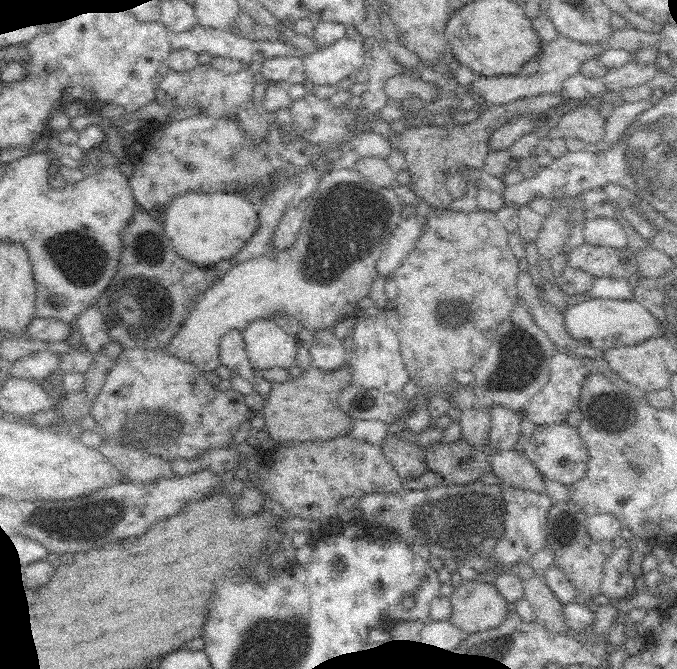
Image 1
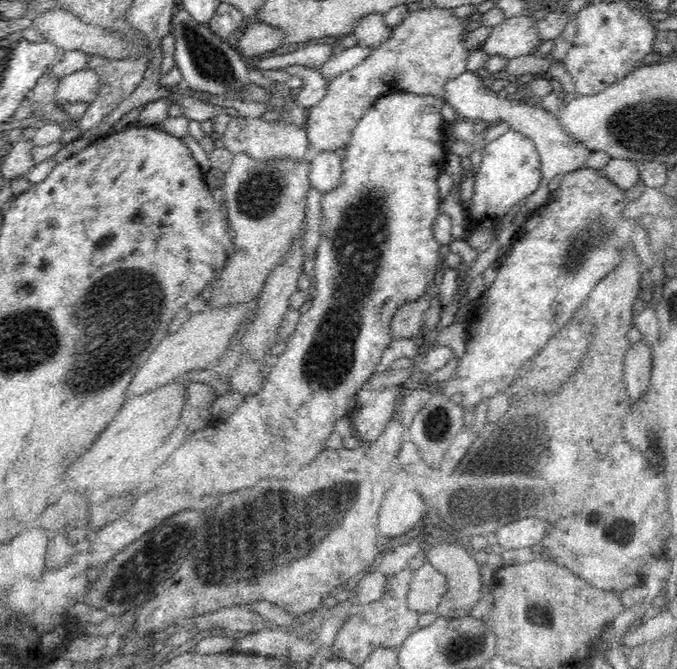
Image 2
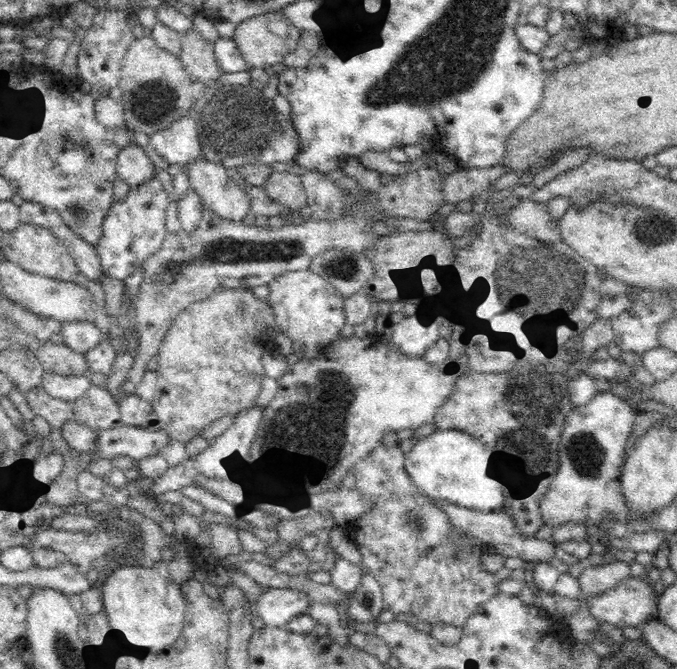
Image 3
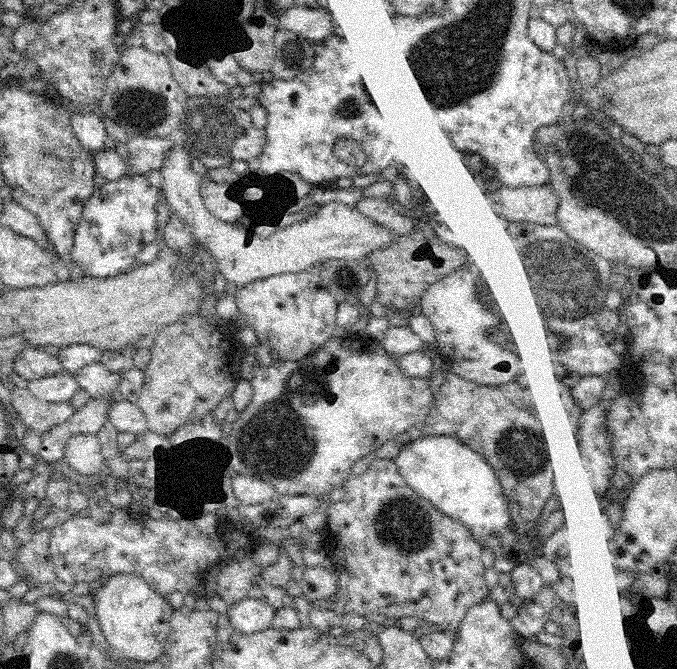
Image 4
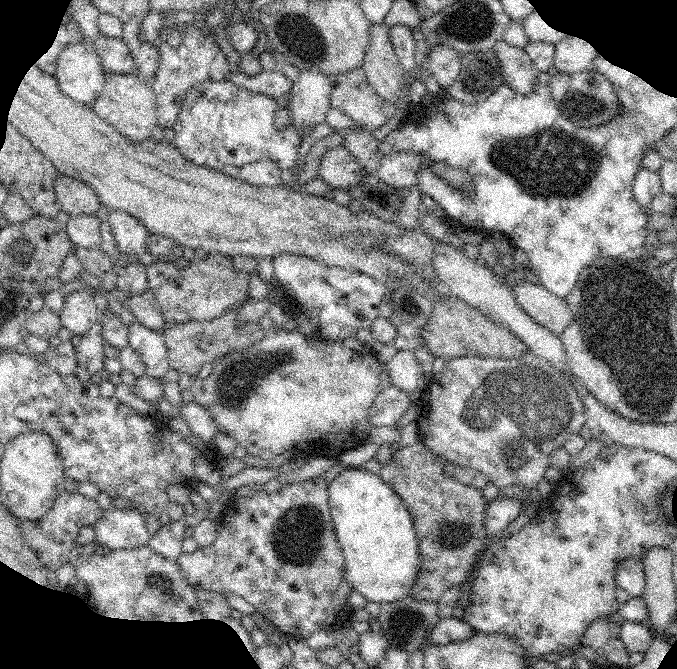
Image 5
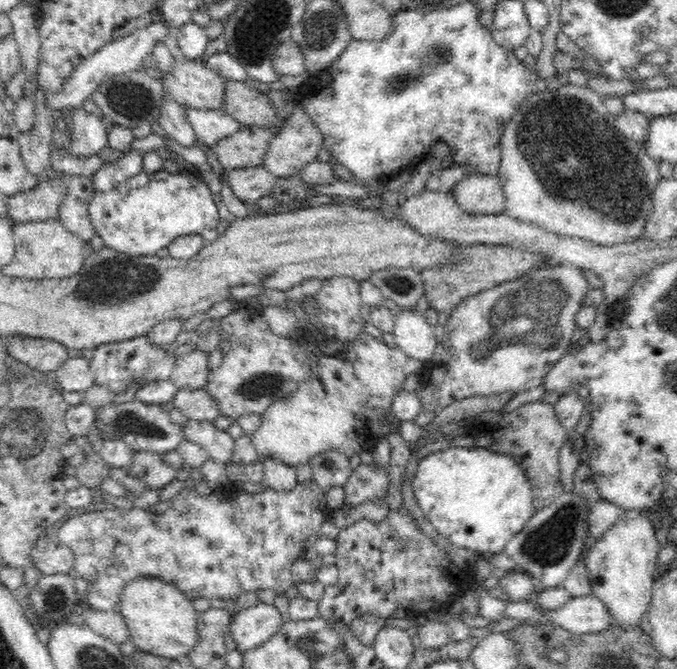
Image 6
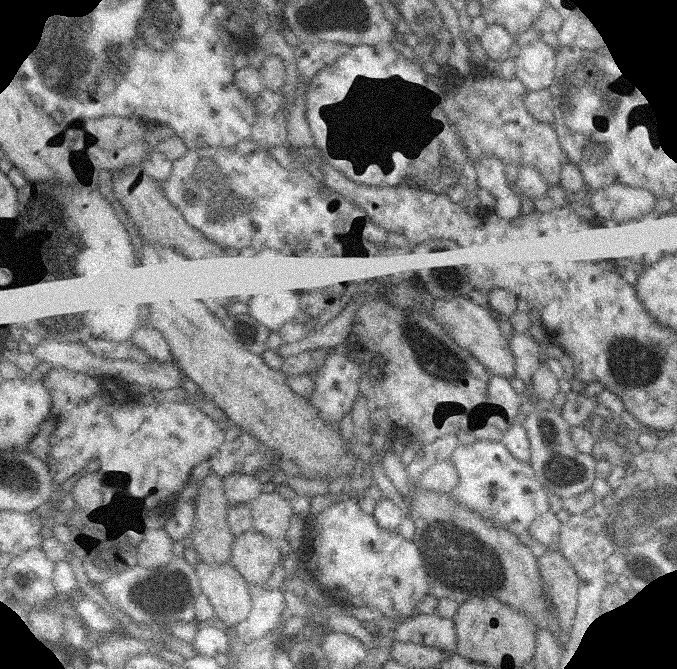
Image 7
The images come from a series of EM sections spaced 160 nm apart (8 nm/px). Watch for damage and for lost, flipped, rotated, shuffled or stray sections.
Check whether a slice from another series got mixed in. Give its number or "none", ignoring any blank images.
2

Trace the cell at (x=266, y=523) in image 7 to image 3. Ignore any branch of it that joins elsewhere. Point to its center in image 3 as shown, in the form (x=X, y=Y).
(x=213, y=185)

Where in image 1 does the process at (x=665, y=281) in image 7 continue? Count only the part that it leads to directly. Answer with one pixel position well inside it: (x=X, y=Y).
(x=490, y=35)

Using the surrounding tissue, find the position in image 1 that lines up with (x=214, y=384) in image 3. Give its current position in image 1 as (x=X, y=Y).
(x=452, y=264)

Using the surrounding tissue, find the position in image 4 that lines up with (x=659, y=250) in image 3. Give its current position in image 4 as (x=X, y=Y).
(x=671, y=245)

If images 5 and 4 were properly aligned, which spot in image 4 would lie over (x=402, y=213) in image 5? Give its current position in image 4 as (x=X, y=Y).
(x=310, y=205)

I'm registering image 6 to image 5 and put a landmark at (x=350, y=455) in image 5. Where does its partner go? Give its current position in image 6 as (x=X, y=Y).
(x=414, y=445)

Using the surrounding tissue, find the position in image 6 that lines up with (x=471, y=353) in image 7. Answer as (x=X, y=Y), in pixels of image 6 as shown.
(x=261, y=412)

